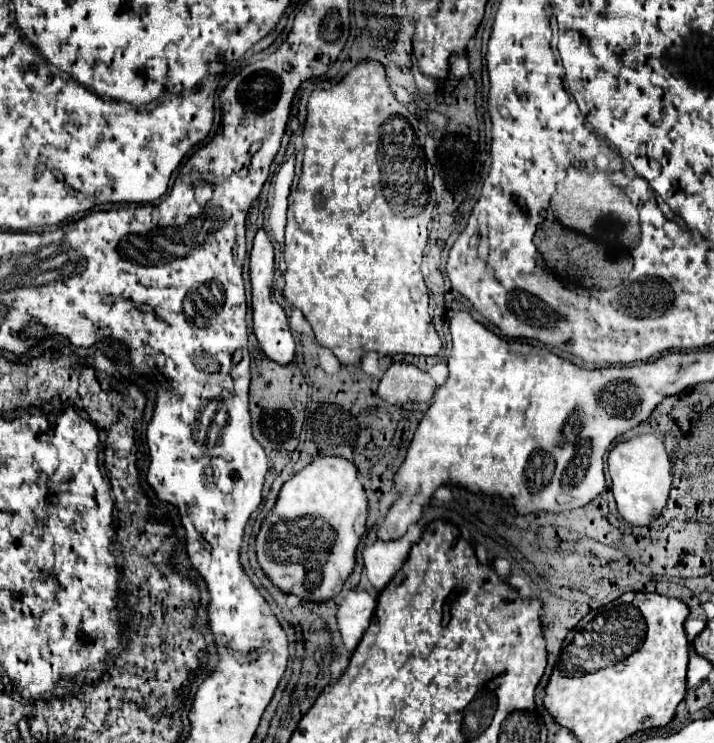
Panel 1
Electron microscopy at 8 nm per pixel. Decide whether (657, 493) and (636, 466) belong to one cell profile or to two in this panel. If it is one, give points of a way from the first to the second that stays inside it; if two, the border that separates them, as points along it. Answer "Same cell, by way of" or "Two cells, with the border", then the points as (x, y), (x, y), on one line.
Same cell, by way of (645, 480)

